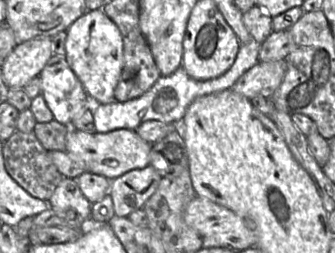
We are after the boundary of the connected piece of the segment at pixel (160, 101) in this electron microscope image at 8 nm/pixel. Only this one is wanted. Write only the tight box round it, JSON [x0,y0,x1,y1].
[92,39,261,133]

